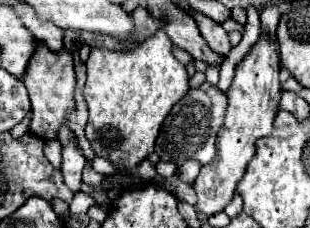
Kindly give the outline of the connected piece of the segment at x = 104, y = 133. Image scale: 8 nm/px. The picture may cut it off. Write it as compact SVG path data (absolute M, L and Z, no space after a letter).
M163 31L139 43L131 51L91 49L85 67L87 81L83 97L89 107L85 131L93 151L103 159L113 161L115 167L121 169L103 179L103 185L113 189L121 177L135 177L137 165L147 159L149 153L153 153L161 123L171 107L189 91L189 75L185 65L173 57L171 41Z

